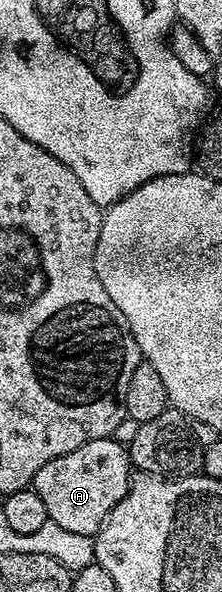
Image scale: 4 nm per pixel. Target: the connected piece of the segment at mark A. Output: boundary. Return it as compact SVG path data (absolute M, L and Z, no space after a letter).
M111 437L90 440L82 444L82 448L74 448L74 452L66 452L66 456L58 456L42 464L31 489L42 496L49 522L70 532L78 532L78 536L92 538L104 527L112 509L124 499L133 477L134 467L128 459L127 445Z

